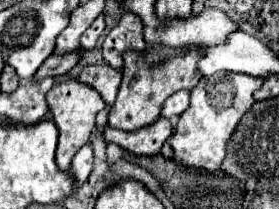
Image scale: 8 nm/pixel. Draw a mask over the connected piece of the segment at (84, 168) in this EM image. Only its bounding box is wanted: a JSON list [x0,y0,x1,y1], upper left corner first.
[70,144,94,188]

